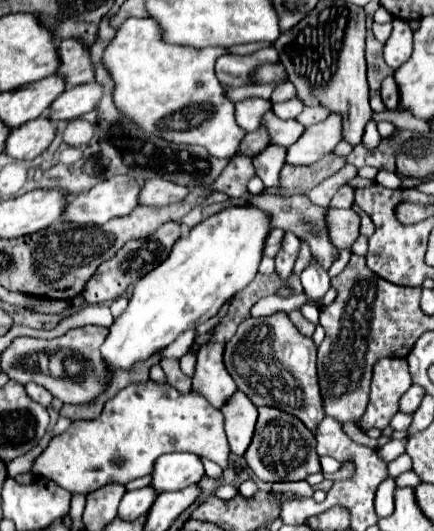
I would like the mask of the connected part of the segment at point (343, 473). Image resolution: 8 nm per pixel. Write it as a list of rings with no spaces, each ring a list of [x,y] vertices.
[[[348,462],[346,464],[347,466],[342,466],[336,473],[323,473],[324,478],[331,481],[345,481],[350,479],[354,474],[355,467],[351,462]]]

